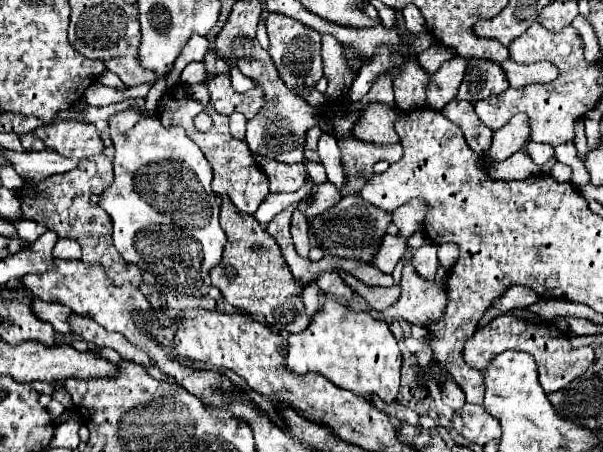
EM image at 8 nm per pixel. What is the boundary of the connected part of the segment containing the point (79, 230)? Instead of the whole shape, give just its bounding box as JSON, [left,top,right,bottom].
[18,155,142,285]

